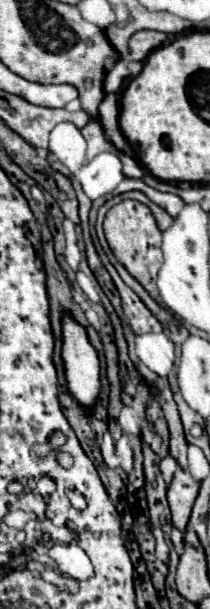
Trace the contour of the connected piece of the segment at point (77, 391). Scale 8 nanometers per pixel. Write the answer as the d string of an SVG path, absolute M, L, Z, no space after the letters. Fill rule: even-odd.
M72 317L62 321L64 347L62 359L66 367L68 389L82 407L92 407L100 393L100 361L88 341L86 329Z

